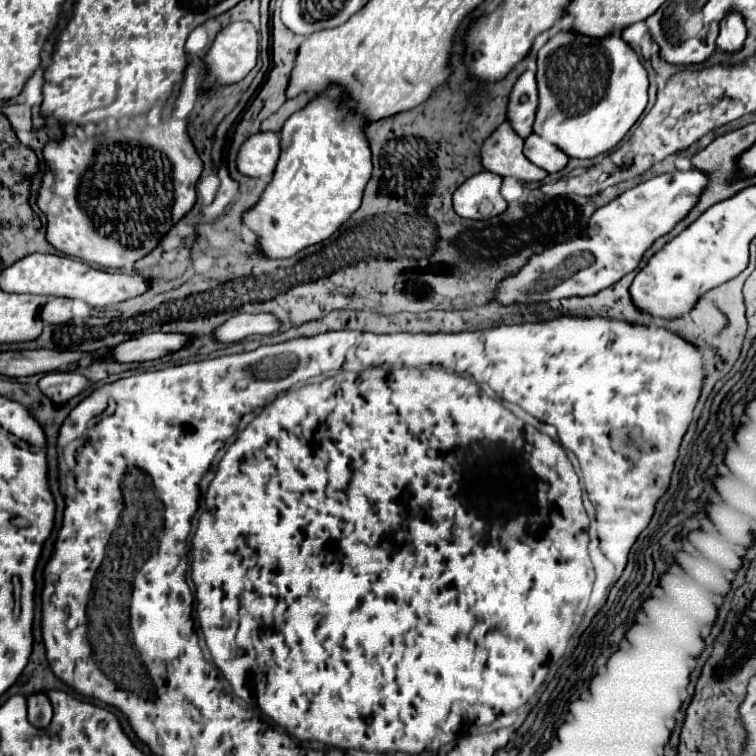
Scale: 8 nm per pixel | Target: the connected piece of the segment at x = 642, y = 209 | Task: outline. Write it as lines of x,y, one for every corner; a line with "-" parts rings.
690,167
656,175
624,191
612,203
600,207
592,215
584,235
554,245
540,255
534,255
518,275
504,279
496,293
496,299
506,305
514,301
536,303
574,295
586,297
614,285
618,279
638,267
644,251
658,237
672,231
672,227
694,209
708,181
710,177
706,171

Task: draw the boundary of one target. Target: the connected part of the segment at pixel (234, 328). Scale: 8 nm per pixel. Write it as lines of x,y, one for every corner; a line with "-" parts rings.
236,315
216,329
216,337
224,343
242,341
248,335
270,335
278,329
278,319
272,315

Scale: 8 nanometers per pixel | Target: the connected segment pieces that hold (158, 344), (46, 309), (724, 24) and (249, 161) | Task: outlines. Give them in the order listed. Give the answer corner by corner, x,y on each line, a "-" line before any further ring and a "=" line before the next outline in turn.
146,333
138,339
124,341
114,347
112,361
130,363
130,361
150,361
170,355
190,343
194,337
186,337
186,333
=
52,297
42,307
42,321
44,323
58,325
58,323
66,323
70,317
72,317
72,299
=
730,11
722,21
720,21
720,35
716,39
716,45
722,51
738,51
746,39
746,25
742,13
=
260,131
250,137
238,153
238,169
248,177
268,177
274,173
280,157
280,135

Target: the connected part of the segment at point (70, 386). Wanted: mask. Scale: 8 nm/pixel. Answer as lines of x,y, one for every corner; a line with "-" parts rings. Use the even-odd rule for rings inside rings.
62,371
46,373
38,381
38,389
46,393
46,397
50,397
54,403
66,403
74,395
82,393
86,385
88,385
88,379
84,375
62,373

